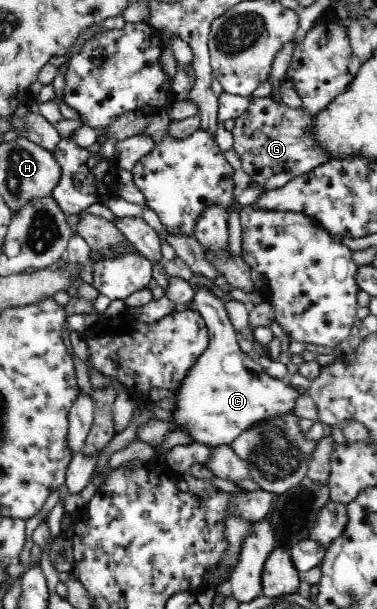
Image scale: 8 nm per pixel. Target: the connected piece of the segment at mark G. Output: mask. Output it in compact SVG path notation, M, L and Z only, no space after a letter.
M271 95L251 99L249 108L235 119L230 134L233 135L233 148L241 158L243 171L255 184L266 191L273 191L330 160L313 139L313 114L308 109L291 108L282 101L275 101Z

